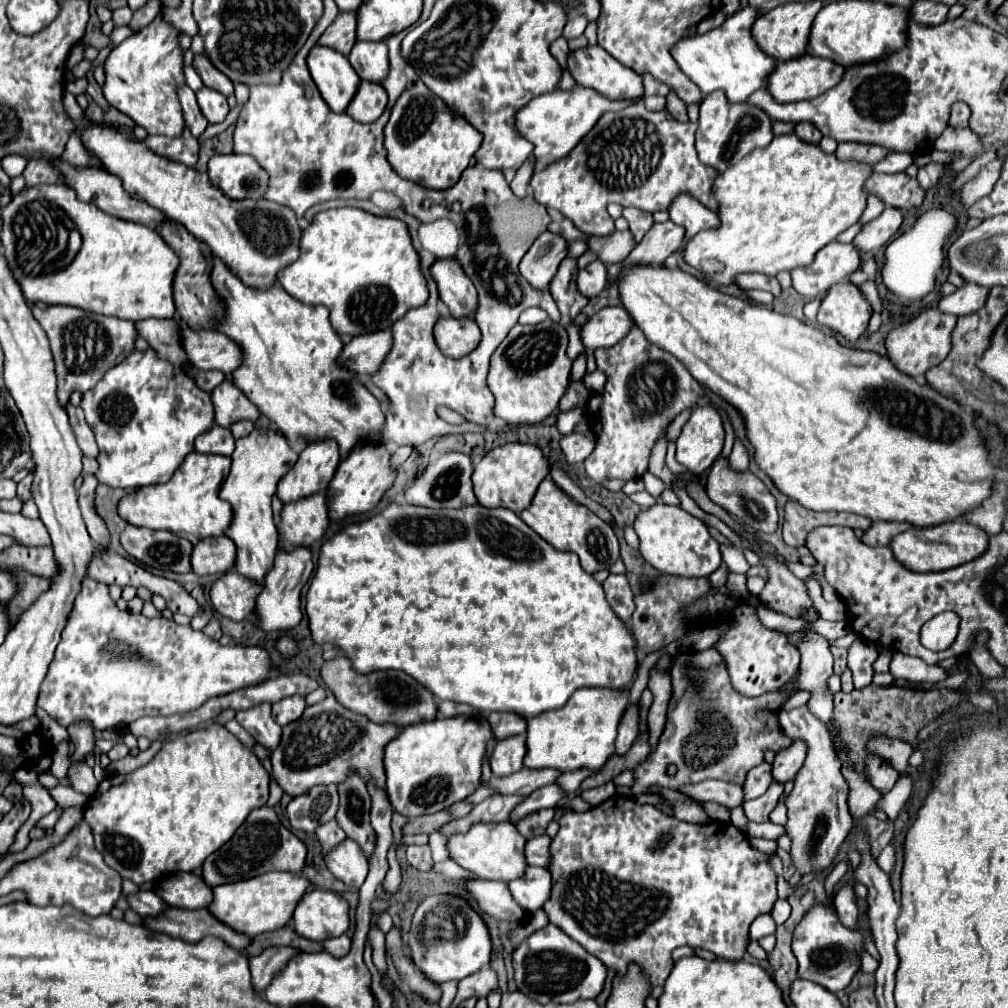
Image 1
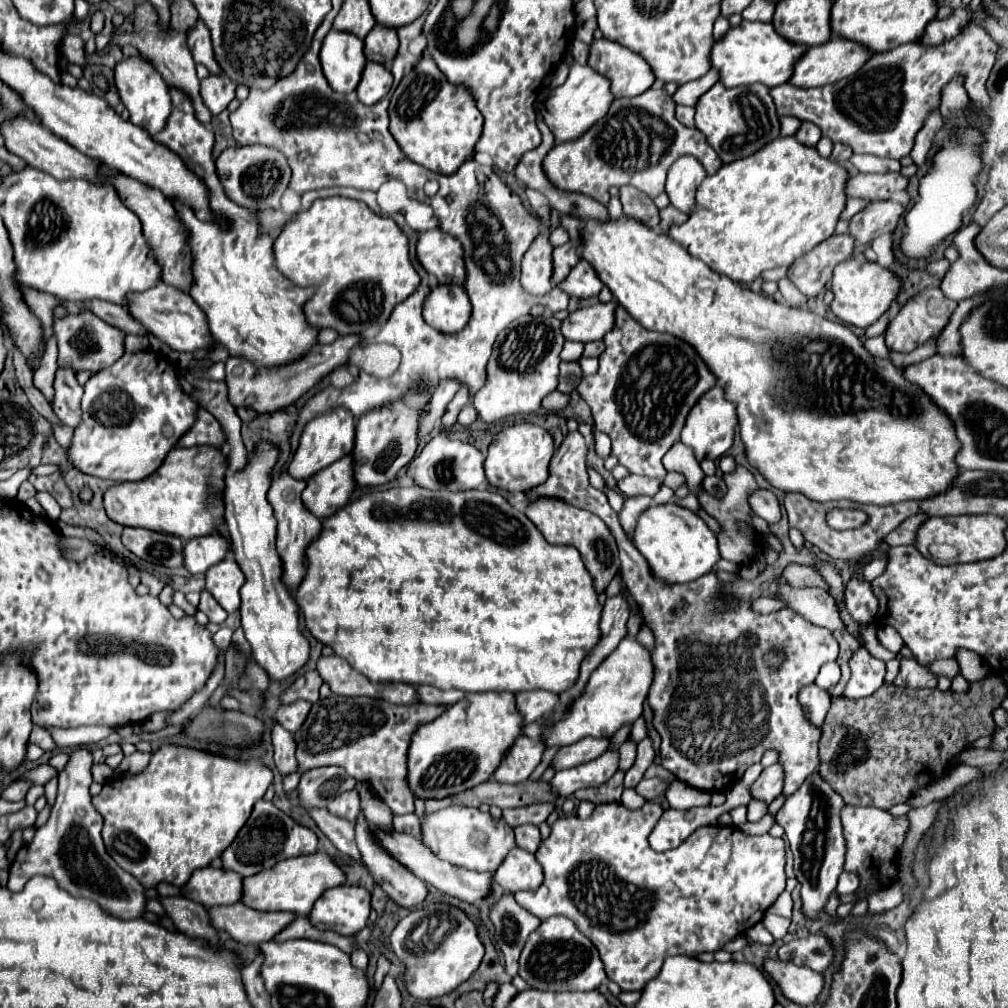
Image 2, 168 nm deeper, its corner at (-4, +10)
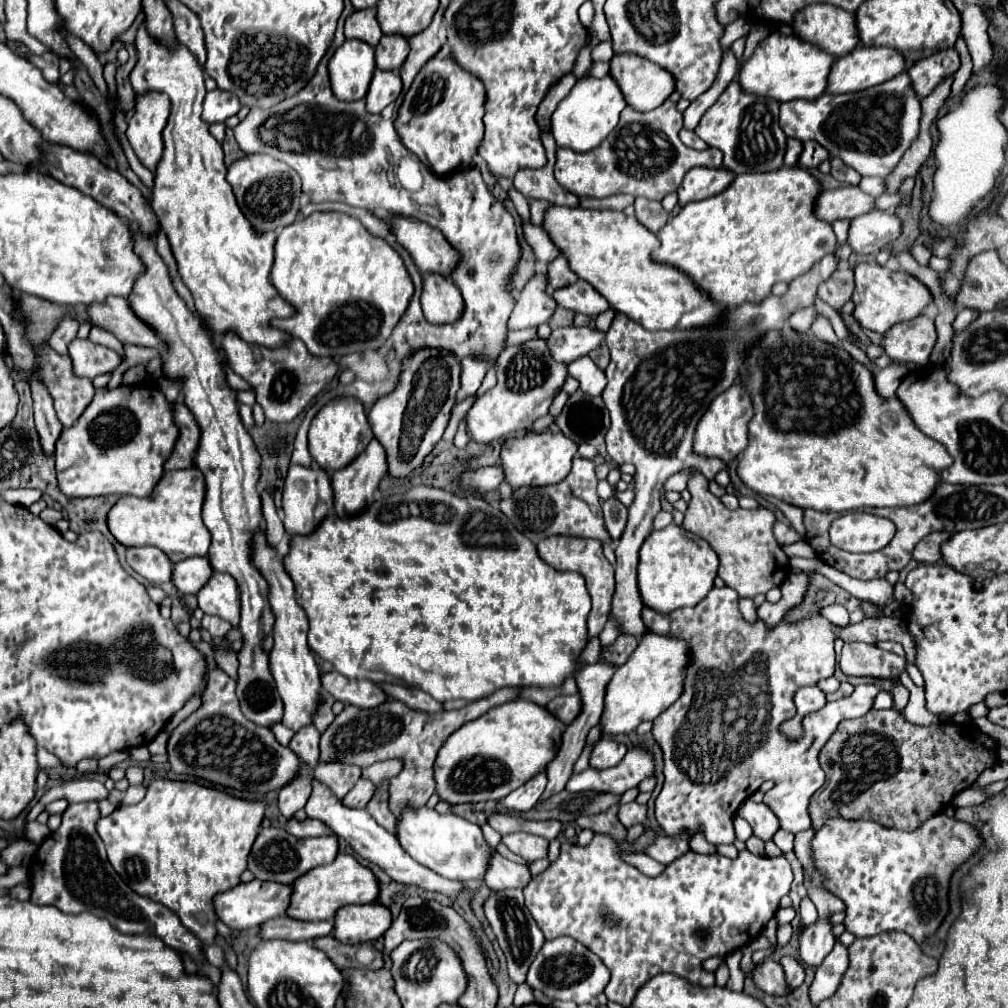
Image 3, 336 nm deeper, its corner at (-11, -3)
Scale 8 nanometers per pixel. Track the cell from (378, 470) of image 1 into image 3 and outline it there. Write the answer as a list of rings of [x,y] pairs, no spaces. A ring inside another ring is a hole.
[[[418,351],[410,357],[410,363],[400,375],[400,385],[394,393],[382,397],[368,413],[368,423],[374,431],[374,437],[386,449],[388,477],[400,479],[418,469],[424,457],[440,441],[450,411],[456,401],[456,391],[460,389],[460,363],[450,355],[450,351]],[[422,371],[422,403],[412,403],[410,395],[416,385],[416,375]]]

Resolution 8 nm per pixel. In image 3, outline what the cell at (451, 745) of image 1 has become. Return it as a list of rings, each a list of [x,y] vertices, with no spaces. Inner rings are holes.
[[[514,699],[492,707],[482,717],[464,723],[440,747],[434,763],[438,797],[450,805],[504,799],[504,795],[544,771],[554,757],[562,727],[566,725],[546,715],[546,709],[532,701]]]

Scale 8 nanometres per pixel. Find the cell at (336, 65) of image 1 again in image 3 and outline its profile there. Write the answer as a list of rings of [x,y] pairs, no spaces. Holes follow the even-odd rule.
[[[344,41],[328,63],[334,95],[342,101],[364,99],[374,69],[374,49],[368,43]]]

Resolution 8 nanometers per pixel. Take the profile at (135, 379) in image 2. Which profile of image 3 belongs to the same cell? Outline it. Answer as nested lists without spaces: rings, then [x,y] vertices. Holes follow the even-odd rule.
[[[118,385],[116,389],[96,389],[92,403],[86,407],[78,423],[62,431],[56,441],[56,475],[66,497],[98,497],[98,495],[134,495],[152,493],[164,473],[164,463],[172,455],[178,441],[174,423],[174,405],[152,385]]]

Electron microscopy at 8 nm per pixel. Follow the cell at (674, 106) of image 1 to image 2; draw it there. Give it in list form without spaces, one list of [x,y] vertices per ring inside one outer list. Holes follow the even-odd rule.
[[[677,106],[675,118],[677,118],[683,126],[693,128],[693,126],[695,126],[695,108],[689,108],[689,106]]]

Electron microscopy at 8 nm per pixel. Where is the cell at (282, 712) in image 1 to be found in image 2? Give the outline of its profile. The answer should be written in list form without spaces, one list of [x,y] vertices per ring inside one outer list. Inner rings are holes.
[[[297,700],[295,704],[283,704],[277,710],[277,722],[287,732],[295,734],[295,730],[299,730],[299,726],[305,722],[309,710],[311,710],[311,702],[305,702],[305,700]]]

